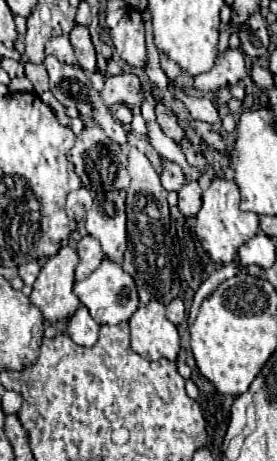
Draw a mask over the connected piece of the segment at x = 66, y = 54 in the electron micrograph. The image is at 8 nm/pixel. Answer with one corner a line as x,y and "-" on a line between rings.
58,36
58,38
48,40
48,44
46,44
46,54
56,56
60,62
76,64
74,48
72,48
72,44
70,44
70,38
68,38
68,36

